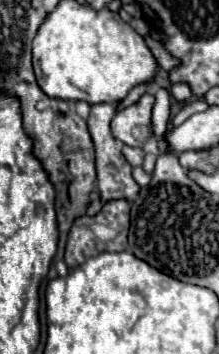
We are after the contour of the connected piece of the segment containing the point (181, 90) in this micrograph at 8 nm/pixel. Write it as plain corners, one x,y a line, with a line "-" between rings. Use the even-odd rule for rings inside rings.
177,83
171,87
171,95
178,101
186,102
192,96
190,87
186,83

